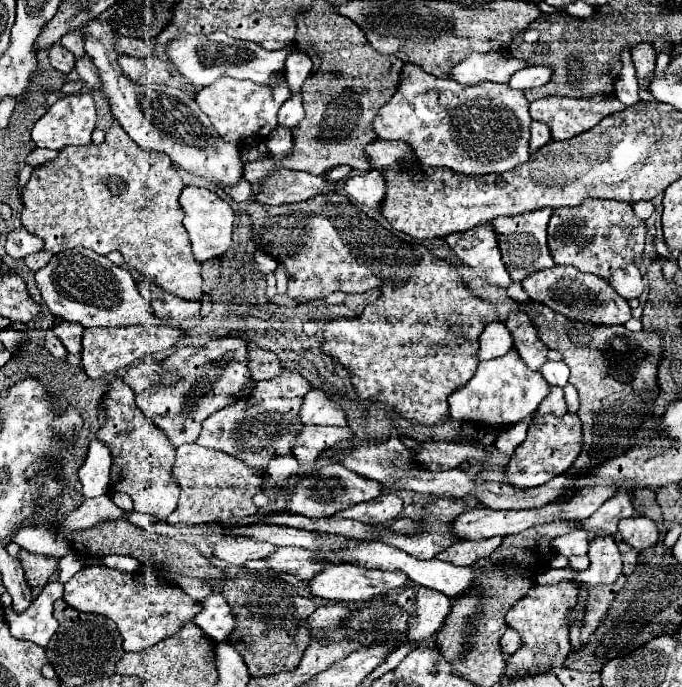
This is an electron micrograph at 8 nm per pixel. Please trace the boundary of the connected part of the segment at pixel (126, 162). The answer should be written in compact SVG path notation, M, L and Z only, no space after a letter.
M113 123L101 145L89 143L83 147L65 147L59 151L59 155L55 151L37 147L27 155L25 161L35 169L29 183L23 189L21 223L27 227L29 233L45 241L45 247L39 253L25 257L25 265L31 271L43 269L53 255L73 247L90 248L105 256L117 250L123 253L125 263L131 269L139 271L149 279L155 279L155 283L161 283L165 291L179 293L179 297L187 299L203 297L201 265L193 259L191 243L183 227L183 211L177 201L183 189L183 181L173 169L171 159L167 155L137 147L137 143L129 139L129 135L121 129L121 125Z

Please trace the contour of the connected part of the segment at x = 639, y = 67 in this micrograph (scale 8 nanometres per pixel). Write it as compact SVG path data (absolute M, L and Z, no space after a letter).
M639 43L637 47L633 47L631 53L633 53L633 63L635 63L639 87L645 89L649 77L653 75L653 69L655 69L655 49L651 43Z

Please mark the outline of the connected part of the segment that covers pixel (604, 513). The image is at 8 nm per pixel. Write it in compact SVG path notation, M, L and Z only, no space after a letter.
M617 491L611 499L607 499L597 509L597 513L593 513L591 517L587 517L583 521L571 521L569 525L573 529L583 529L583 531L589 531L593 535L597 535L597 533L615 535L617 523L635 513L635 507L631 501L633 501L633 495L629 495L629 491Z

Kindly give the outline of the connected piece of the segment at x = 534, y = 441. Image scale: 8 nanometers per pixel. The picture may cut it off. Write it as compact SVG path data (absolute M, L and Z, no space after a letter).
M541 415L535 417L529 425L527 439L515 449L509 463L505 465L505 483L517 489L529 489L539 487L553 477L565 473L573 465L573 461L579 457L583 447L583 435L581 435L581 421L577 415L567 417L555 417L555 415Z

